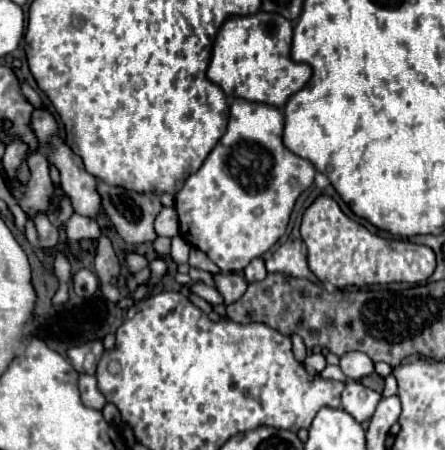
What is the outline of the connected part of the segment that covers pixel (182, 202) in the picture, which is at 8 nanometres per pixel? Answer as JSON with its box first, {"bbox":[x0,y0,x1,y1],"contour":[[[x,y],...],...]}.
{"bbox":[174,99,314,273],"contour":[[[234,99],[226,133],[210,151],[202,167],[192,173],[184,187],[176,193],[174,207],[180,217],[182,239],[204,251],[224,273],[240,273],[252,259],[264,255],[286,233],[298,195],[314,181],[314,165],[308,159],[296,157],[282,145],[282,131],[284,115],[280,109],[264,103]]]}

